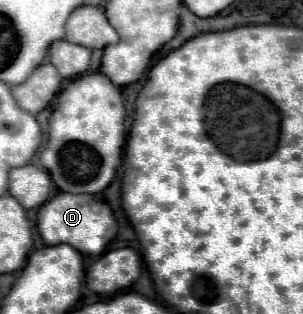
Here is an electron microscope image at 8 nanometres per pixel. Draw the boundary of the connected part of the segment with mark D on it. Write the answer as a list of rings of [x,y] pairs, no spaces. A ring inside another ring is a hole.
[[[61,192],[39,208],[37,228],[47,246],[65,242],[65,244],[71,244],[81,254],[97,256],[105,250],[109,240],[117,234],[117,220],[109,204],[103,200],[103,196],[79,196],[79,194]]]

